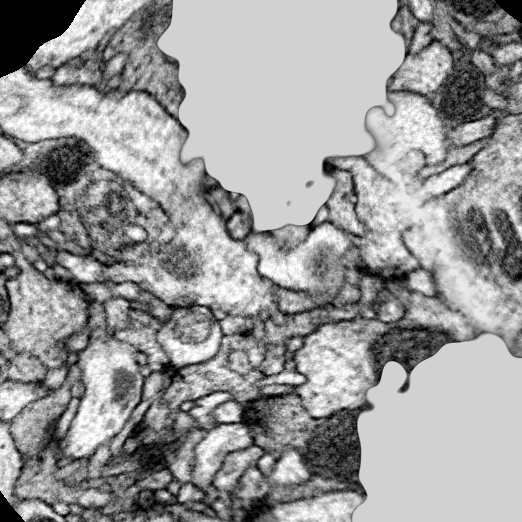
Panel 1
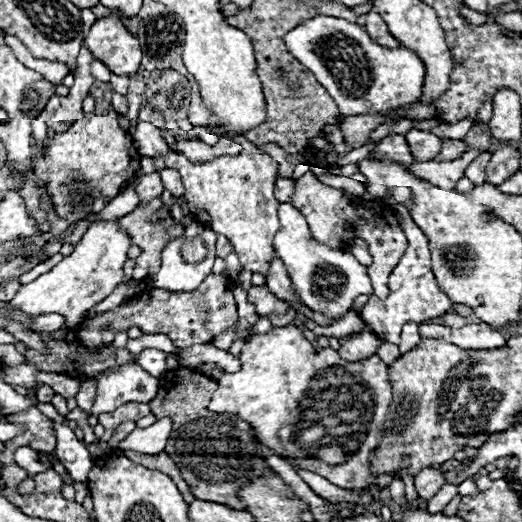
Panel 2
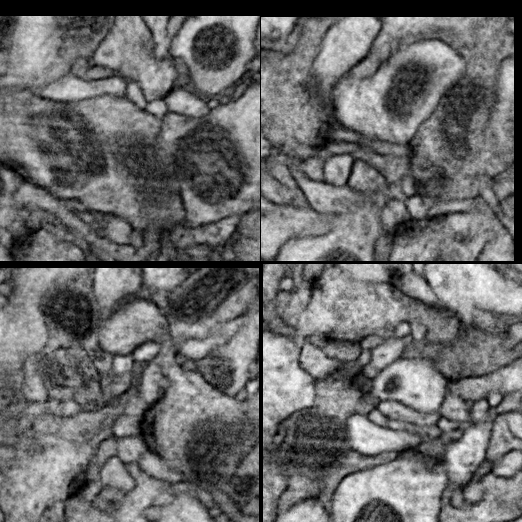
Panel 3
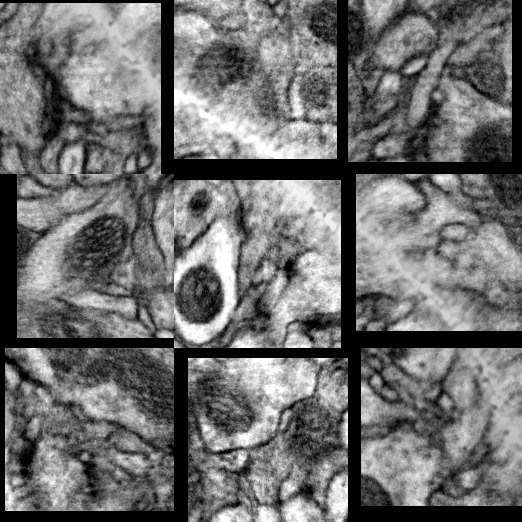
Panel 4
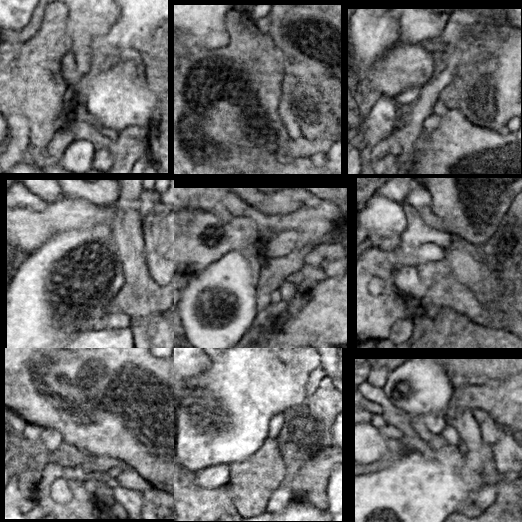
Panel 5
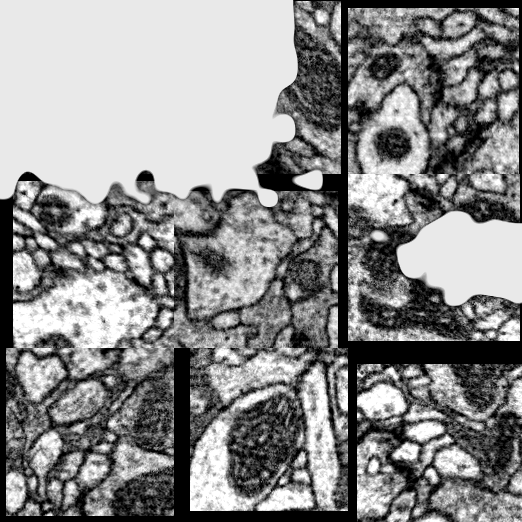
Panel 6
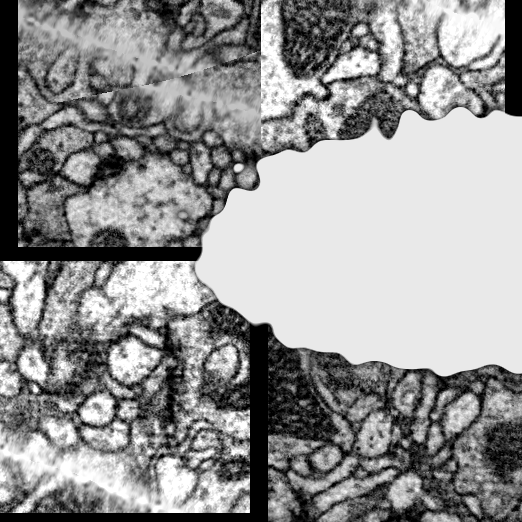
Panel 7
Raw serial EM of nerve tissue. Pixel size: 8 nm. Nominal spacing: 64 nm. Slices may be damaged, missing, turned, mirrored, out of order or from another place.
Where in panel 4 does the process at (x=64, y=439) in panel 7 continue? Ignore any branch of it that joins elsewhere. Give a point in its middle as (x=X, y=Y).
(x=52, y=177)

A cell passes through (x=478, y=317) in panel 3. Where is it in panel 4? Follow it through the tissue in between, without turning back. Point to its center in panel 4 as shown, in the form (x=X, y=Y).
(x=496, y=294)

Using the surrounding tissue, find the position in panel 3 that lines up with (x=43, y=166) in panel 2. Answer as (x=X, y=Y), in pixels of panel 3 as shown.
(x=245, y=427)

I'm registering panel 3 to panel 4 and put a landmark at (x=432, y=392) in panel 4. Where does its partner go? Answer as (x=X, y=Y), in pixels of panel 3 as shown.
(x=432, y=418)

